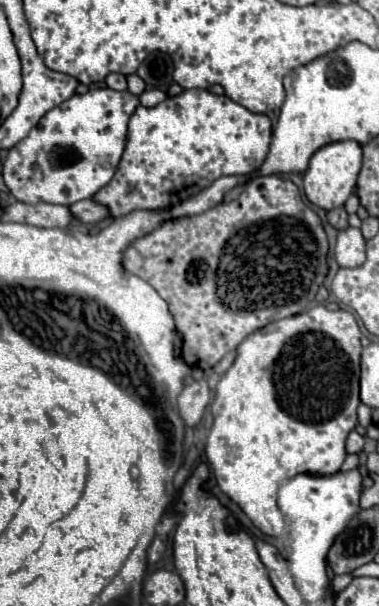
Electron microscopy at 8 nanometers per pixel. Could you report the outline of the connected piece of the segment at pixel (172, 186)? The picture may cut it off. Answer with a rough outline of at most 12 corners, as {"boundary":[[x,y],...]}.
{"boundary":[[184,90],[138,106],[112,218],[256,170],[272,120]]}

